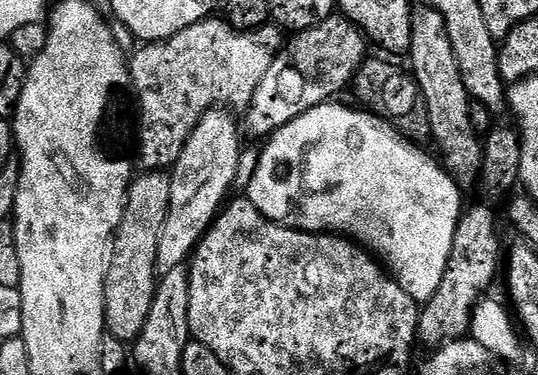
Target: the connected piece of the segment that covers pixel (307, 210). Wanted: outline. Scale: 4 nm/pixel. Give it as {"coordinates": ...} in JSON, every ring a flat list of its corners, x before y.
{"coordinates":[[340,102,319,104,313,108,297,111,296,117,291,122,267,137,265,144,268,145,259,149,260,161,254,170,251,182,246,186,246,199,264,215,265,220,272,220,275,224,297,228,299,232,343,234,351,238,355,243,367,249,373,257,378,258,379,263,387,269,392,279,398,282,398,286,402,286,402,290,406,290,406,294,410,294,410,298,414,298,417,305,423,306,430,298,434,298,438,286,442,286,444,281,446,266,450,262,450,254,454,246,454,234,458,230,458,222,462,215,462,207,460,208,462,189,435,155,434,157,427,156,420,149,423,147,419,143,407,140,394,125,385,122,381,116,377,116,371,110,361,110,359,107,356,107,357,109,347,108,344,104,336,103]]}

